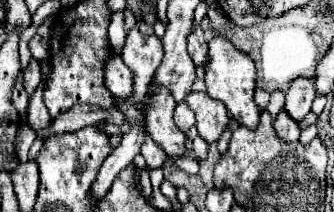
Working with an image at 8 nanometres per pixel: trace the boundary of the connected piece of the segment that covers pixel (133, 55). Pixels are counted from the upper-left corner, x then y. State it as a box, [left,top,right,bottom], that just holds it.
[122,21,162,97]

